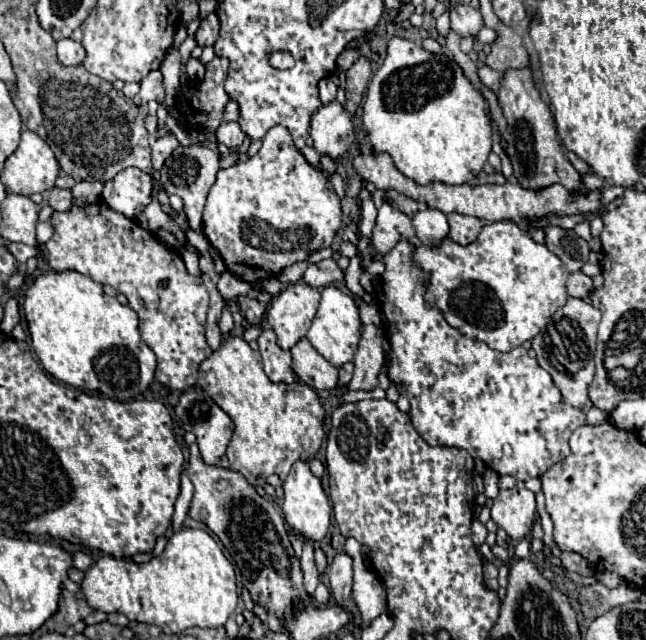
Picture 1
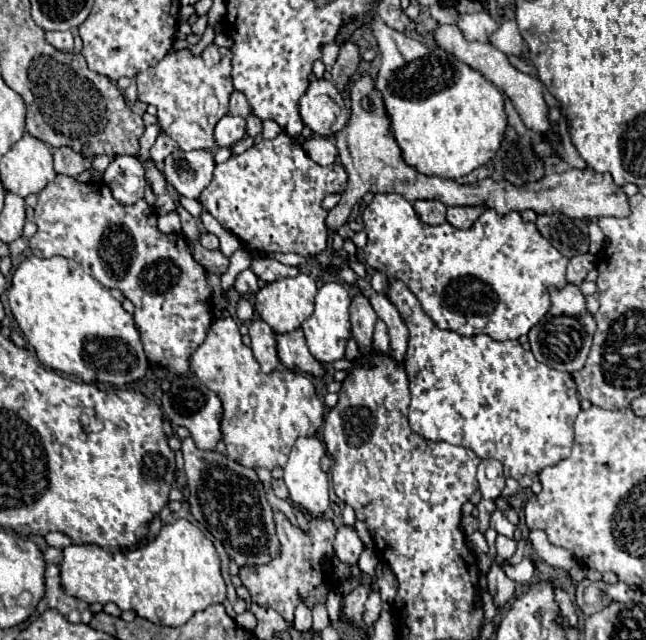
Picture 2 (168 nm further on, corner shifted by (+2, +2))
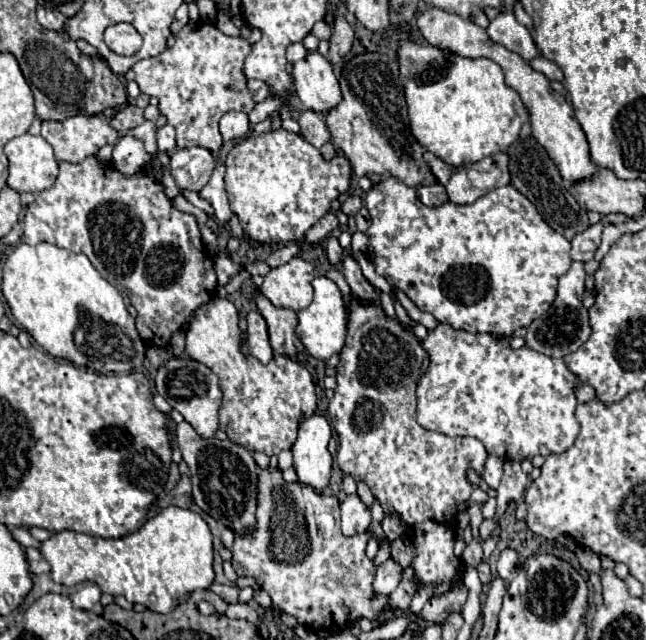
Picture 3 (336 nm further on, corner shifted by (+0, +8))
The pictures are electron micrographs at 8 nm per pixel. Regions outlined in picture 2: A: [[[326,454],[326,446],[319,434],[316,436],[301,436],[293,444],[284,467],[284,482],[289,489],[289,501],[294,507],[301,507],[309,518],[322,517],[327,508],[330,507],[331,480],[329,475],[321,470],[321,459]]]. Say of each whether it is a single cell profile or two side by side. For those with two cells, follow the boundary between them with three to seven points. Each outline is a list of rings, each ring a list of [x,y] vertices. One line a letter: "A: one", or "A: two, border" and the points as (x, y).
A: one

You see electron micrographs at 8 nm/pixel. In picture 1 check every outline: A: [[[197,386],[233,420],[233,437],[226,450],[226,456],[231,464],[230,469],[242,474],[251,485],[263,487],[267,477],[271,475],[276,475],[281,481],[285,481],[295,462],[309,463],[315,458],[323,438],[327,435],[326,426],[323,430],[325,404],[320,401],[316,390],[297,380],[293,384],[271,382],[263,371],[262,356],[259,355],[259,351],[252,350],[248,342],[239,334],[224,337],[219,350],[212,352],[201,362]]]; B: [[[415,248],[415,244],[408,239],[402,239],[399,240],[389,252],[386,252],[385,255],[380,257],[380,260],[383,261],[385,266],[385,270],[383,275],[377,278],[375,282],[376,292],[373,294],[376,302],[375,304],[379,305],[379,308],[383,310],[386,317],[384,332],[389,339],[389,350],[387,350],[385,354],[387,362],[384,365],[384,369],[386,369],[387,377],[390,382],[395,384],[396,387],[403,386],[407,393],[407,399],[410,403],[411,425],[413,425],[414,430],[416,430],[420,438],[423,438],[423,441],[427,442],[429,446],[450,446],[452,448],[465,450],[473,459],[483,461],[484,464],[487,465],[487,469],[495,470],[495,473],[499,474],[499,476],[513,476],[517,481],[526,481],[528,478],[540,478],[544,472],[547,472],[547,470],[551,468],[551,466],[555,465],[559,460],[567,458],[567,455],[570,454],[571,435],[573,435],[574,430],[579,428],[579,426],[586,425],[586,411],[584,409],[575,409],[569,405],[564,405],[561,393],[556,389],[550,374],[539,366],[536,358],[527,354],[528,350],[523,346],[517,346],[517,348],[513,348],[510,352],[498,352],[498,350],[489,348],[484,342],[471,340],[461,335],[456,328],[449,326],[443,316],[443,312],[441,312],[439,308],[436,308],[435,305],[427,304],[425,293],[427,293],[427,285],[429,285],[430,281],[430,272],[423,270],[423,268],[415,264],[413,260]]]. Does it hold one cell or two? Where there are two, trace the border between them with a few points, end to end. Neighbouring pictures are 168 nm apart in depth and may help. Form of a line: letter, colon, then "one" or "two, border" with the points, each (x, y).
A: one
B: one

